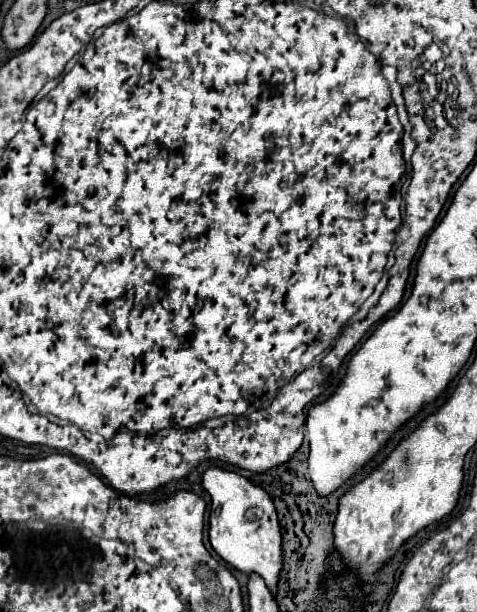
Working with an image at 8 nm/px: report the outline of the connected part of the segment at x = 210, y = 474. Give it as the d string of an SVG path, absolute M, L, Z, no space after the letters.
M210 467L202 475L202 485L212 497L210 509L210 545L234 569L244 575L260 575L270 587L272 595L278 593L282 573L282 533L278 513L270 495L252 485L242 475Z

